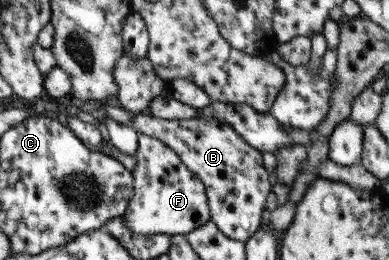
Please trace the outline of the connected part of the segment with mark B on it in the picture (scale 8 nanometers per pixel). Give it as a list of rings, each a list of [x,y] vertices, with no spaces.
[[[132,112],[131,126],[129,127],[139,135],[155,138],[165,144],[179,158],[185,168],[199,178],[201,184],[203,184],[203,190],[205,190],[205,200],[207,200],[207,207],[209,207],[210,221],[223,236],[244,243],[260,228],[261,211],[267,195],[271,191],[269,176],[263,168],[262,154],[243,142],[239,134],[233,132],[229,125],[219,124],[217,120],[201,120],[199,117],[163,120],[151,117],[149,114]]]

